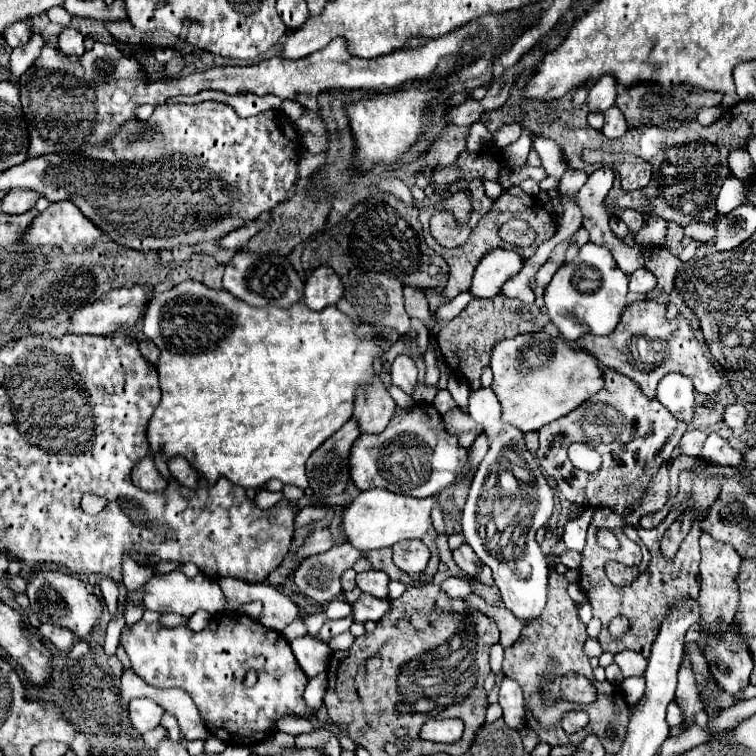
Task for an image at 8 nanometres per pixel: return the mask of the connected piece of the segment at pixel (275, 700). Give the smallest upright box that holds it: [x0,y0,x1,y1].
[120,613,314,745]

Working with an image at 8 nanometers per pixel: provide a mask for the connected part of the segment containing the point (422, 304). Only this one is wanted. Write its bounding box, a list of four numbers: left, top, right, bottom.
[404,287,436,331]

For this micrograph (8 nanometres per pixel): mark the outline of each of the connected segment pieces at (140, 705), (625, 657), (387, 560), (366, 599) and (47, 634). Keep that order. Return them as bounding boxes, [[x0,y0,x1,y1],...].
[[128,697,164,733],[614,651,648,679],[362,549,408,581],[352,593,390,623],[38,625,72,651]]

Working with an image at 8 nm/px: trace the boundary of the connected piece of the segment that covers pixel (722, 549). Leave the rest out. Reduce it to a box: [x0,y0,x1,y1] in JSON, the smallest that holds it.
[698,533,742,627]

